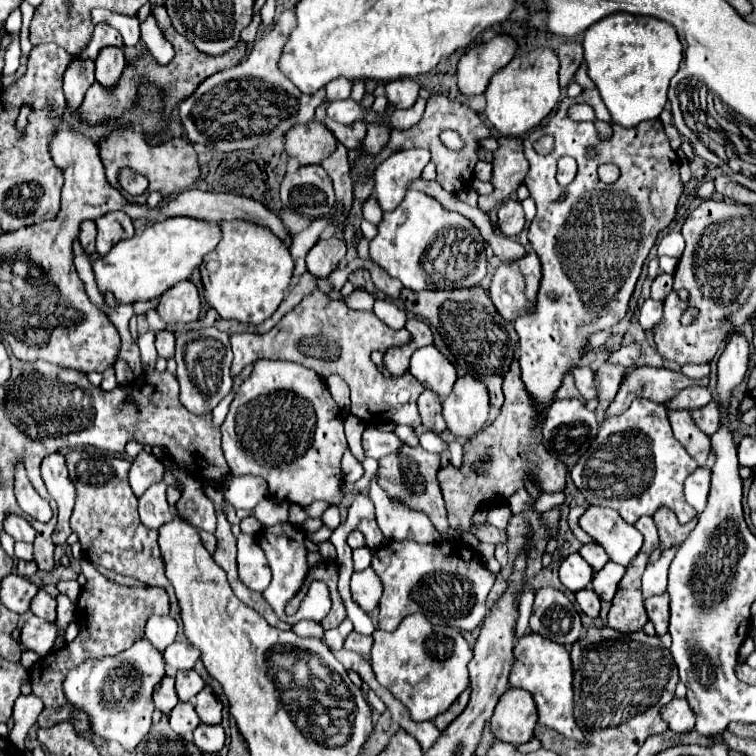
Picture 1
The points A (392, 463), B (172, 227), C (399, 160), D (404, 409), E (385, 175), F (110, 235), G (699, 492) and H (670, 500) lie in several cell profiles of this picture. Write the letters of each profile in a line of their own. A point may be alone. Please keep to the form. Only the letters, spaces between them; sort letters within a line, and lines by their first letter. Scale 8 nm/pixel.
A
B
C E
D
F
G
H

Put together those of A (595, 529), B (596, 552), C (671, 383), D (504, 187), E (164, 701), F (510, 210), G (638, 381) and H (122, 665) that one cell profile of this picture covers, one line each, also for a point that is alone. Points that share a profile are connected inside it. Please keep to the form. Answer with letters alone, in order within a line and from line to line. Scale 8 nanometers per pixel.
A
B
C G
D
E
F
H

